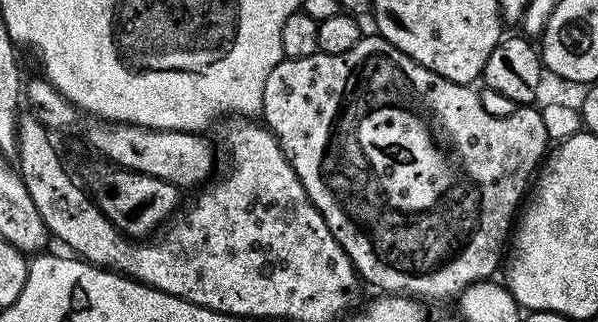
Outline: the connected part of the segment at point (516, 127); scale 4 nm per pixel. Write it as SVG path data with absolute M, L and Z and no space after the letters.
M381 36L373 37L362 37L360 44L348 48L348 52L340 52L340 56L317 53L303 58L283 58L276 64L276 68L272 68L272 72L268 72L268 80L264 80L264 100L260 118L266 129L273 132L280 148L288 156L296 176L300 176L304 192L308 192L314 207L318 209L320 216L324 216L328 232L336 236L336 244L344 248L348 260L352 260L354 270L365 285L367 282L370 286L379 286L383 295L400 294L403 298L419 300L454 300L472 284L493 279L497 270L499 273L516 215L531 189L532 179L540 163L548 153L550 137L548 132L544 132L541 109L522 104L507 118L488 116L488 112L484 112L484 104L480 104L480 93L473 85L444 80L444 76L404 56L404 52L388 44L388 40Z

